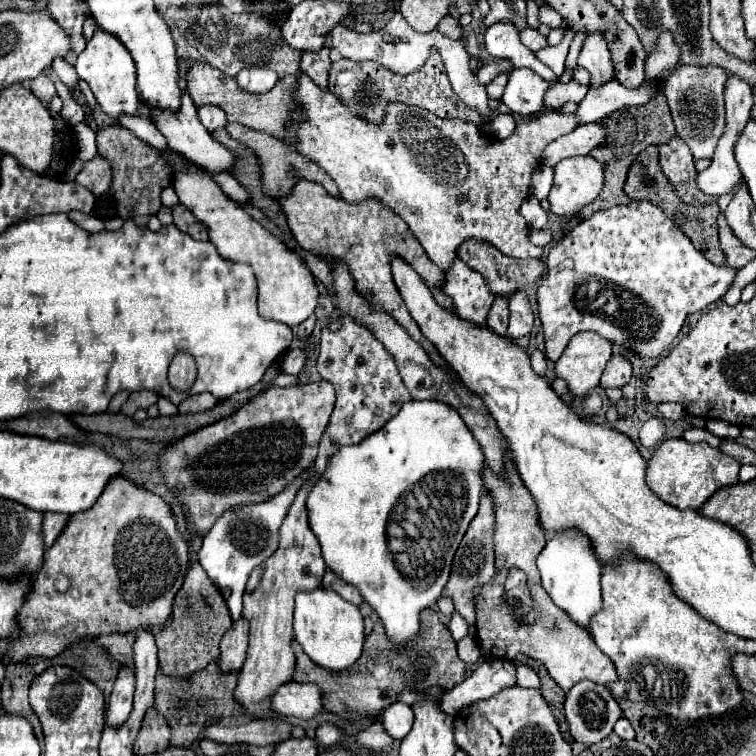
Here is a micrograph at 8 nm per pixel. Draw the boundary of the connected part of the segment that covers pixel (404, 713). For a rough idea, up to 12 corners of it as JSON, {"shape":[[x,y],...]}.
{"shape":[[405,702],[383,714],[385,732],[401,740],[413,726],[415,712]]}

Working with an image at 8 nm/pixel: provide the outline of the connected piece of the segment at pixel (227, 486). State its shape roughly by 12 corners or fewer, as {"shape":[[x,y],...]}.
{"shape":[[327,380],[271,386],[169,446],[167,486],[205,534],[317,458]]}

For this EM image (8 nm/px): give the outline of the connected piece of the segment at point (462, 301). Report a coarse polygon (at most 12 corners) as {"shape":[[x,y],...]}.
{"shape":[[465,264],[445,276],[461,320],[487,328],[493,304],[485,280]]}

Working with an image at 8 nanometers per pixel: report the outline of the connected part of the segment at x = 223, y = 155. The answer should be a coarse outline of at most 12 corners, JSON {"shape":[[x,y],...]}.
{"shape":[[183,92],[179,112],[151,112],[171,150],[209,172],[229,172],[233,152],[199,124]]}

